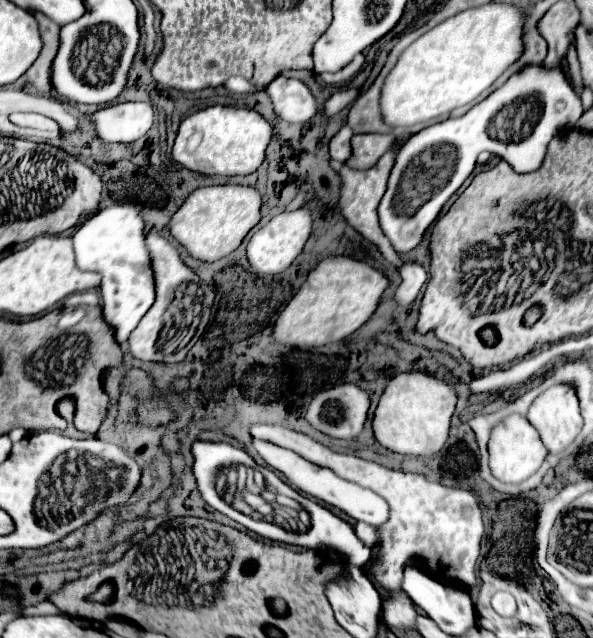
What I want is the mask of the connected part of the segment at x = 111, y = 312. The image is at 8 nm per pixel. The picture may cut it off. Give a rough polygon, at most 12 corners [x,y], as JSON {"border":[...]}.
{"border":[[98,210],[76,230],[124,344],[156,298],[142,216]]}

